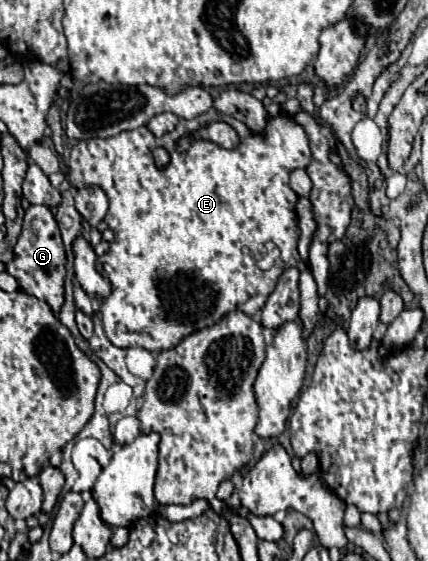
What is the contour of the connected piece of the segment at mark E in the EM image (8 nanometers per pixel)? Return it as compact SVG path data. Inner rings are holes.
M213 107L193 119L179 119L175 131L163 137L155 137L147 127L139 127L107 139L79 141L67 161L69 179L75 187L99 185L107 193L109 211L105 221L115 233L109 251L99 257L111 281L111 295L103 299L103 329L107 339L115 347L143 347L159 353L233 309L247 315L261 309L277 285L281 271L301 261L297 253L297 195L289 187L289 173L297 167L307 167L311 159L309 137L291 115L269 115L265 131L253 133L245 123ZM213 121L223 121L237 131L239 145L235 149L225 149L205 139L193 139L185 153L177 149L179 139L193 135ZM155 147L165 147L171 155L171 163L165 169L155 167L151 155ZM267 241L279 247L281 257L271 269L261 271L257 267L257 253L263 253Z

